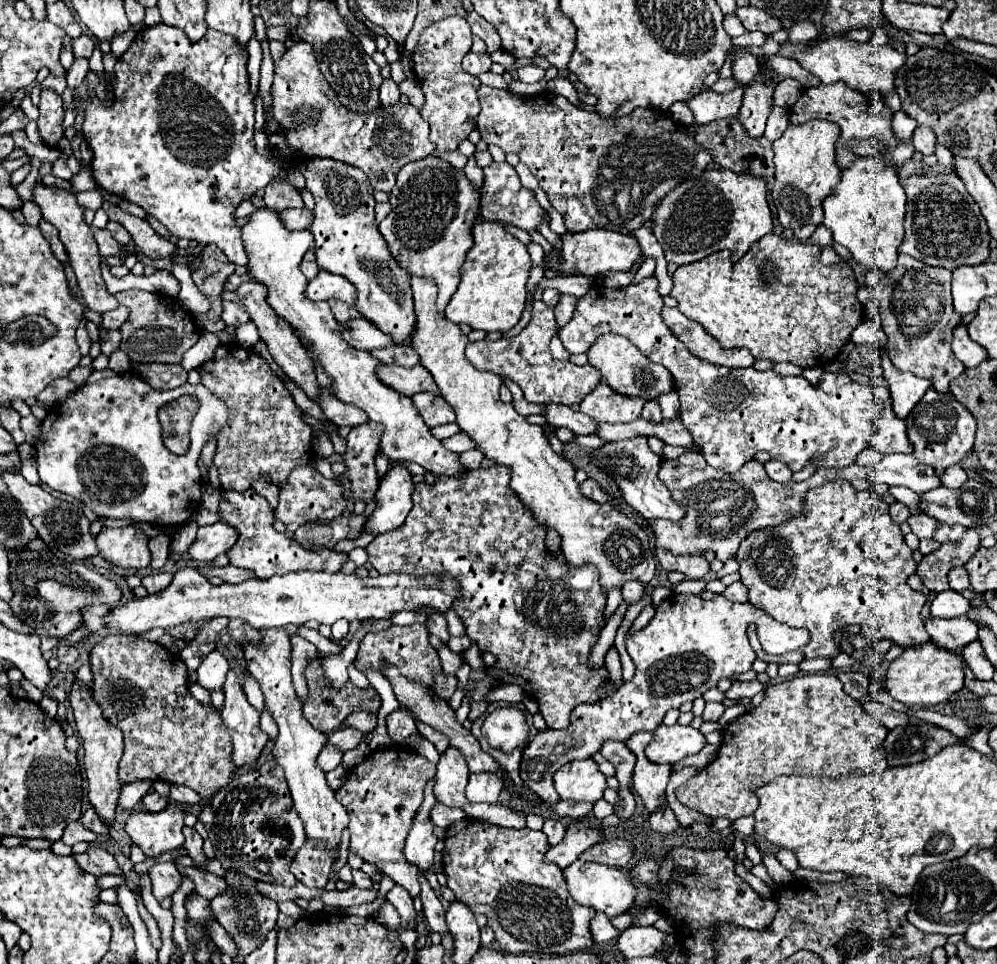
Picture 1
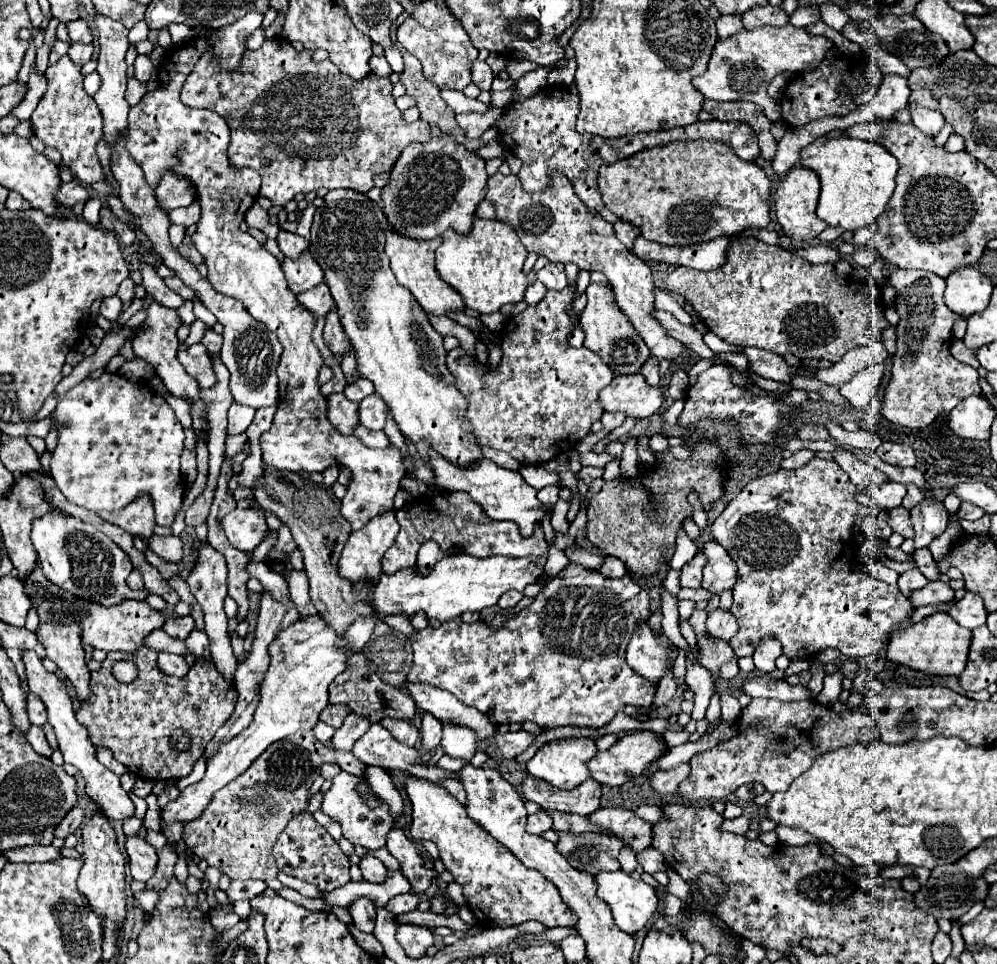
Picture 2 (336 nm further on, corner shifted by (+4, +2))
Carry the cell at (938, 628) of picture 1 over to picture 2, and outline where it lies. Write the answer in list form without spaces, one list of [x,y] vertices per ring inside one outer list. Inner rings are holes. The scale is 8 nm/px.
[[[908,569],[908,571],[904,571],[904,573],[900,575],[900,579],[898,579],[898,587],[900,587],[900,591],[902,591],[906,597],[910,597],[912,591],[922,589],[926,583],[928,583],[926,577],[924,577],[918,569]]]

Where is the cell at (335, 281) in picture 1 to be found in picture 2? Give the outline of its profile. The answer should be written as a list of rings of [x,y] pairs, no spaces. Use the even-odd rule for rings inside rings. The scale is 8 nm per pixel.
[[[304,251],[302,257],[298,257],[298,259],[284,259],[282,261],[282,271],[288,279],[290,291],[296,293],[296,295],[316,287],[324,279],[324,273],[322,273],[320,265],[314,261],[310,251]]]

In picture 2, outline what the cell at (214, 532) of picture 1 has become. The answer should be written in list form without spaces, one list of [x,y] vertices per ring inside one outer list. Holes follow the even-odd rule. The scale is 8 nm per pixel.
[[[234,509],[222,519],[228,541],[244,553],[252,553],[268,535],[264,513],[254,509]]]

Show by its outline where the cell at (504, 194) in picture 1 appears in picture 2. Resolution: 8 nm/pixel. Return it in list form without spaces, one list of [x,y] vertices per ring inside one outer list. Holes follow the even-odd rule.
[[[496,173],[488,177],[488,193],[476,207],[476,215],[484,219],[500,219],[514,227],[520,241],[530,253],[546,255],[550,261],[574,263],[578,269],[602,271],[616,293],[616,303],[620,311],[630,319],[634,329],[640,333],[652,355],[658,359],[676,361],[682,355],[684,345],[670,337],[660,321],[654,317],[654,289],[650,267],[636,259],[616,237],[612,223],[604,221],[600,215],[592,213],[574,193],[572,183],[560,173],[548,173],[550,183],[542,193],[528,193],[522,189],[516,175]]]

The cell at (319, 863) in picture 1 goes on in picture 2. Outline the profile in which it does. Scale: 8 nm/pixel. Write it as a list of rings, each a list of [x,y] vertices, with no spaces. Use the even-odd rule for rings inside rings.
[[[308,811],[298,813],[290,819],[286,829],[278,835],[274,849],[272,849],[272,855],[274,855],[280,871],[284,871],[290,877],[312,883],[320,891],[332,891],[332,889],[342,887],[350,881],[350,873],[348,873],[350,861],[348,861],[348,857],[340,851],[338,843],[332,839],[332,835],[324,827],[320,827],[314,821],[312,813],[308,813]]]

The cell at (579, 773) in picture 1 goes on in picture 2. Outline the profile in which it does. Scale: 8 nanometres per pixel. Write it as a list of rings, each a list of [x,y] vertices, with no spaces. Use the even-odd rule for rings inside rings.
[[[560,739],[542,745],[528,761],[528,771],[560,789],[574,789],[586,781],[586,761],[596,755],[596,743],[592,739]]]

